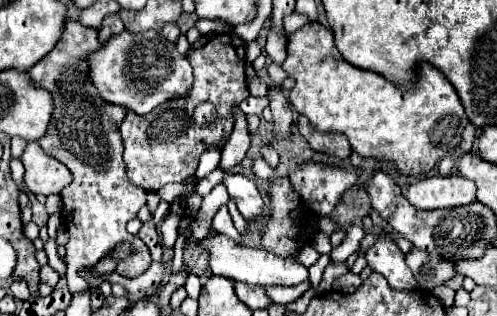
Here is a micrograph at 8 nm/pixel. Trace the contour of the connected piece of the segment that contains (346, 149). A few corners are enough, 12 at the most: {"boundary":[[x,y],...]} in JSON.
{"boundary":[[305,116],[299,132],[317,152],[347,160],[351,146],[343,134],[317,132]]}

